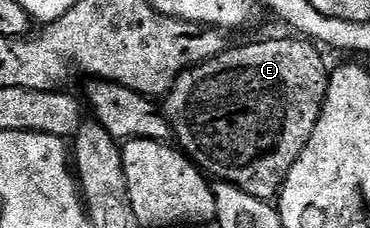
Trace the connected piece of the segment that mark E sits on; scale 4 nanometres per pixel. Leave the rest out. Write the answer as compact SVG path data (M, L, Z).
M296 35L288 36L292 37L284 37L281 41L256 41L253 45L240 45L237 49L235 47L229 47L223 53L219 53L214 59L203 61L201 65L184 70L176 78L176 82L172 85L172 90L166 94L162 101L162 112L168 120L168 126L172 128L172 137L175 140L180 140L178 142L179 148L187 156L191 157L197 163L203 163L206 169L206 164L208 164L209 170L207 169L207 172L213 178L222 181L231 181L233 185L237 185L242 191L246 191L250 195L254 195L258 199L266 202L271 202L279 194L281 187L284 185L284 181L288 177L289 171L294 167L294 163L308 145L310 135L314 135L314 127L318 123L320 112L324 106L324 100L328 94L330 65L324 62L323 55L319 53L321 50L307 39L301 39Z

